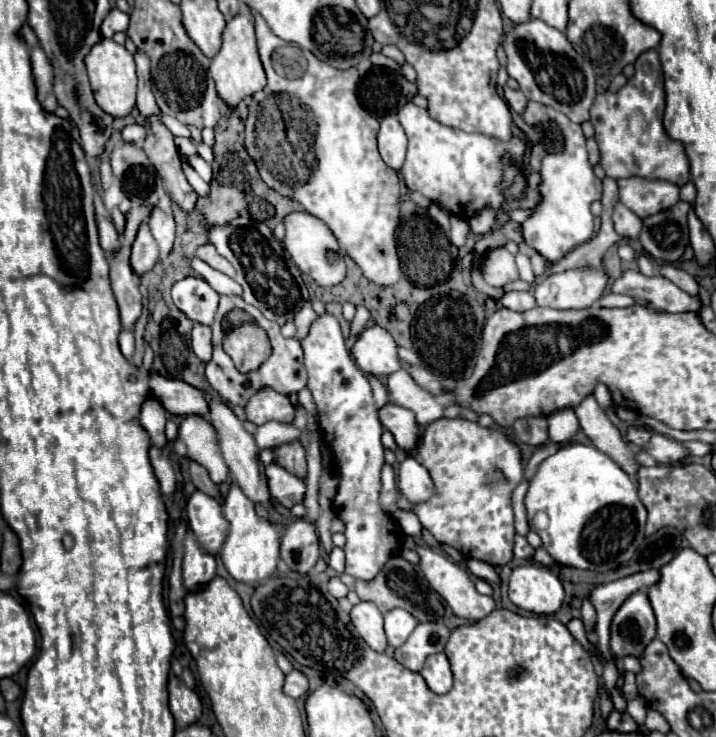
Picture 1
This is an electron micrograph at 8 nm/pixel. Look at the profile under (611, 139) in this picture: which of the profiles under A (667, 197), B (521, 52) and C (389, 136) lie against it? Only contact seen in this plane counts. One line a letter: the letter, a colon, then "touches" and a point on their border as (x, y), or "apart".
A: touches (651, 180)
B: touches (591, 105)
C: apart

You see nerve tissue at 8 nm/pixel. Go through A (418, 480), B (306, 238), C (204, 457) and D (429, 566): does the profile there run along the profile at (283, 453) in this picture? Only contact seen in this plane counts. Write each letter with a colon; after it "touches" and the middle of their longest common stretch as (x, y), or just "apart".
A: apart
B: apart
C: apart
D: apart

